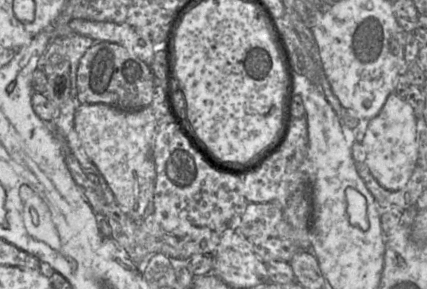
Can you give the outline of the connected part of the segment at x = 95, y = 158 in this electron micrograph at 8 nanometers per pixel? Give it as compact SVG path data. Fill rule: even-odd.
M106 104L79 105L74 118L75 130L86 155L95 164L114 194L119 208L136 222L154 213L154 189L156 170L153 159L157 135L156 119L150 106L126 111Z

